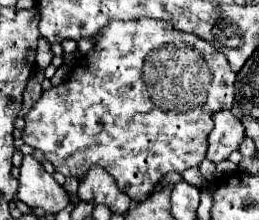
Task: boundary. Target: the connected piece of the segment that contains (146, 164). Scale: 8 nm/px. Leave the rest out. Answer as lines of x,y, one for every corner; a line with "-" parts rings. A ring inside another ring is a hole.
116,20
104,26
96,34
94,50
80,60
62,84
44,90
40,100
24,116
26,128
22,140
38,148
64,176
82,180
92,166
104,168
134,202
146,200
168,172
184,172
198,166
206,158
206,138
212,130
210,116
234,104
236,74
222,52
214,50
214,54
206,58
210,70
214,70
214,86
210,86
206,106
202,106
202,110
190,110
190,114
154,110
150,90
142,86
142,62
146,62
146,54
150,54
154,46
166,46
166,42
186,42
186,46
206,50
206,40
178,32
166,20

